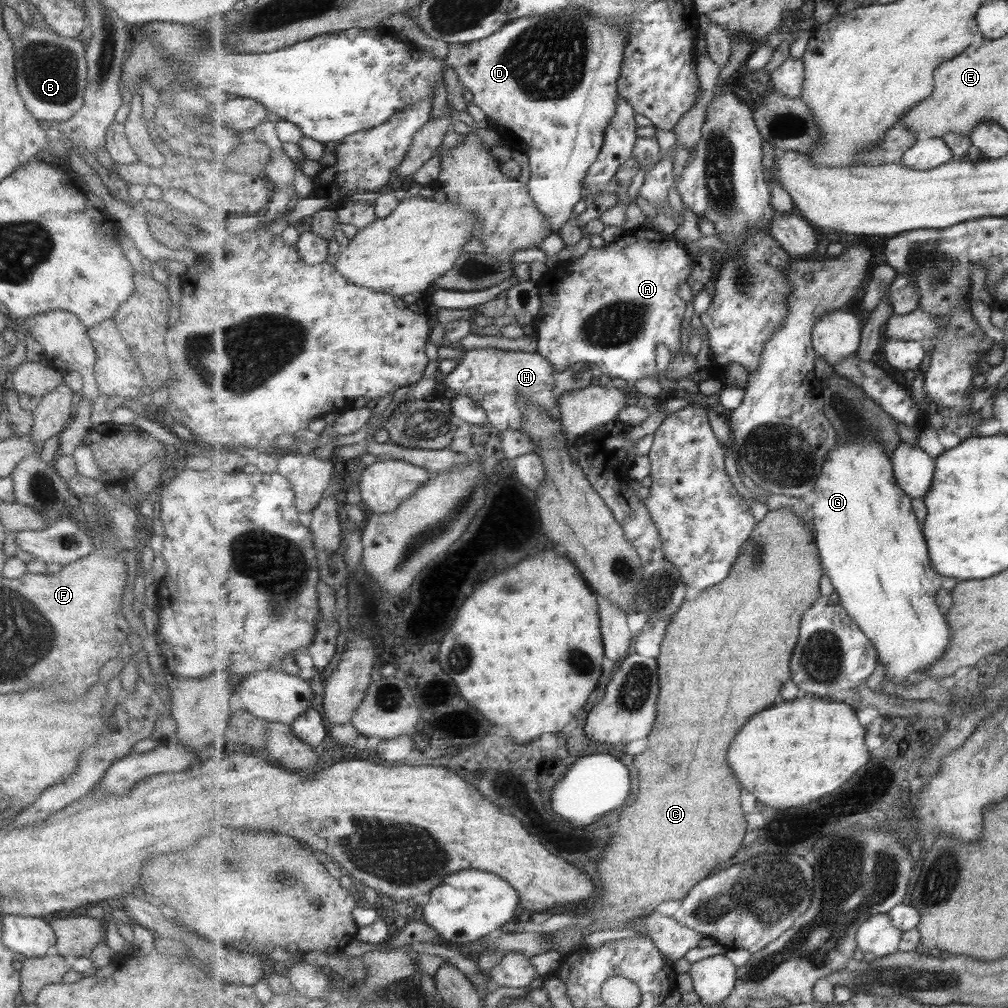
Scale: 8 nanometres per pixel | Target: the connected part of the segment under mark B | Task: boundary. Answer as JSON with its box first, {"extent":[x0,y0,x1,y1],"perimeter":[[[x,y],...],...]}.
{"extent":[13,26,86,123],"perimeter":[[[24,26],[23,34],[13,40],[14,71],[17,92],[24,102],[25,108],[40,123],[49,120],[61,123],[69,120],[81,108],[84,88],[86,87],[86,60],[84,57],[84,41],[78,38],[67,38],[53,32],[49,28],[31,28]]]}

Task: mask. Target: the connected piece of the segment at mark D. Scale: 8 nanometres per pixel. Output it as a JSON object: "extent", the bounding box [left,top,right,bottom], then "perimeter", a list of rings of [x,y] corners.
{"extent":[446,8,629,233],"perimeter":[[[564,8],[547,15],[519,18],[517,21],[507,23],[503,29],[498,30],[489,38],[464,43],[460,49],[455,49],[447,54],[446,64],[454,69],[464,88],[469,89],[474,94],[473,103],[483,110],[495,131],[504,135],[505,139],[508,135],[512,135],[526,144],[526,152],[530,156],[531,172],[528,182],[530,193],[538,209],[549,221],[549,227],[555,233],[559,233],[572,220],[573,210],[575,210],[573,206],[577,206],[583,200],[584,186],[582,182],[587,178],[589,169],[595,164],[601,149],[604,148],[606,131],[616,117],[618,100],[620,100],[618,78],[621,74],[622,60],[624,59],[624,46],[629,35],[628,26],[624,26],[624,24],[607,24],[601,21],[597,15],[591,15],[589,10],[583,8]]]}

